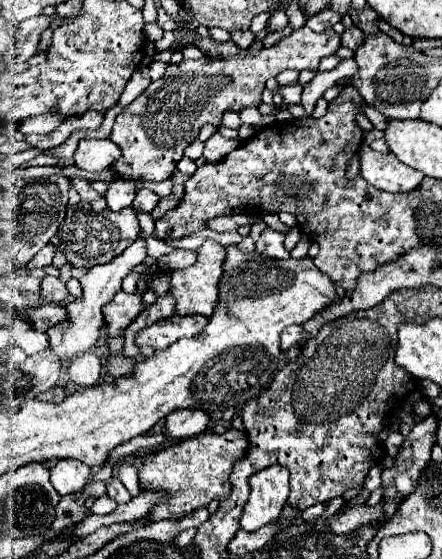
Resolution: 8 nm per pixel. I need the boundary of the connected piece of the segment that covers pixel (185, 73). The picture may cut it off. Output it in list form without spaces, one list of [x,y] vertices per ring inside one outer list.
[[[303,25],[289,37],[283,37],[271,47],[263,47],[255,55],[241,51],[227,59],[201,57],[195,61],[169,65],[161,79],[153,81],[143,95],[139,95],[117,115],[109,139],[121,147],[123,155],[111,165],[113,171],[123,179],[143,177],[145,181],[155,183],[169,179],[177,161],[183,157],[183,149],[197,139],[203,123],[217,121],[219,127],[223,113],[241,111],[253,105],[257,107],[269,77],[277,77],[283,69],[317,71],[319,61],[333,55],[339,47],[339,35],[333,29],[315,33]]]

